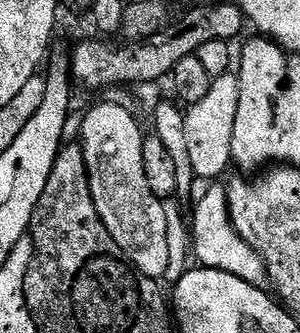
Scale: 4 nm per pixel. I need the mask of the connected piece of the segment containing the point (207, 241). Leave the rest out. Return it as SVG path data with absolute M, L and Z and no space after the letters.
M195 177L187 196L190 201L198 202L192 218L189 218L190 249L193 251L193 258L195 256L199 261L196 263L209 270L229 272L229 276L237 276L254 286L266 287L267 266L263 258L249 244L245 244L245 240L241 240L231 222L226 185L221 182L213 183L209 178Z

